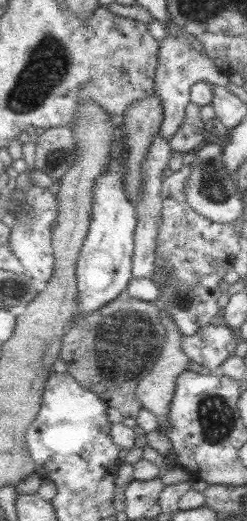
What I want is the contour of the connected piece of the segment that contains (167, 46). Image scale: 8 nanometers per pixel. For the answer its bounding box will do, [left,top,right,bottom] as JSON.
[154,36,231,142]

